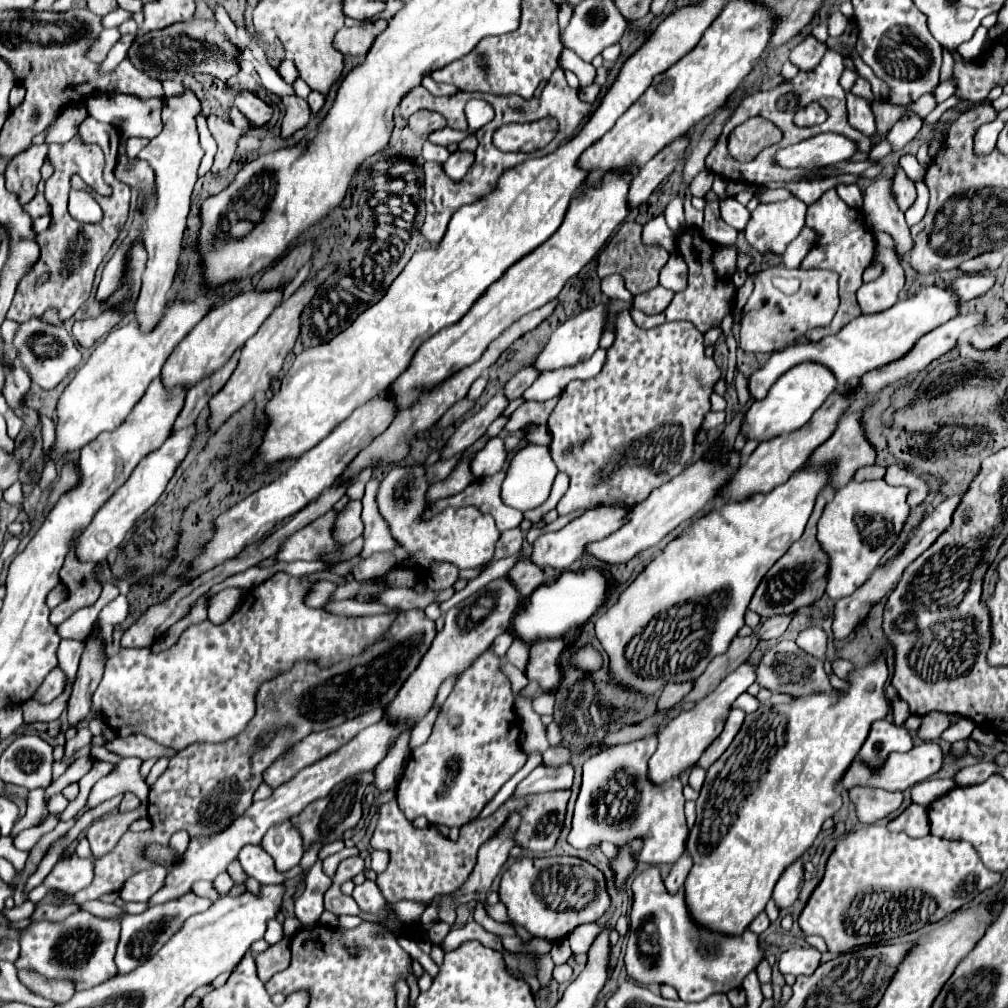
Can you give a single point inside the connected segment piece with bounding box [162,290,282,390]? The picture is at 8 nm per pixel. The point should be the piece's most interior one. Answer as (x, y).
(223, 330)

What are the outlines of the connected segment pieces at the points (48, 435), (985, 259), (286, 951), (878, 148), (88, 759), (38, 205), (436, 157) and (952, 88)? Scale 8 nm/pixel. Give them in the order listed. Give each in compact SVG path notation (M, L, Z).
M46 416L40 418L42 418L42 448L46 448L54 442L54 422Z
M986 252L986 254L982 254L982 256L976 256L976 258L972 258L972 260L966 260L966 262L962 262L962 266L960 266L960 270L962 272L968 272L968 274L974 274L974 272L978 272L978 270L996 270L998 266L1002 264L1002 256L998 254L998 252Z
M280 940L278 944L270 946L266 952L256 956L258 978L262 982L268 982L270 976L274 976L282 968L290 966L290 958L292 958L292 954L290 954L290 942L288 940Z
M886 139L880 141L876 145L872 146L871 151L869 152L869 159L879 162L883 157L888 155L891 152L891 146Z
M82 756L82 758L74 760L74 762L66 768L66 772L64 772L58 780L54 780L54 782L48 786L48 790L46 790L46 802L48 802L48 798L50 798L52 794L62 792L64 786L68 786L68 784L72 784L72 782L78 782L84 774L88 774L88 770L94 766L94 762L96 762L96 760L94 760L92 756Z
M36 194L28 204L24 204L24 210L26 210L32 218L38 218L50 214L50 204L46 202L44 194Z
M426 140L426 142L424 142L422 156L424 156L424 160L432 160L432 162L438 162L438 164L444 164L444 162L448 160L450 152L448 152L448 148L438 146L438 144L432 144L430 140Z
M954 78L942 82L942 84L936 88L936 100L938 100L938 104L944 102L944 100L946 100L948 96L952 96L954 92L956 92L956 80L954 80Z

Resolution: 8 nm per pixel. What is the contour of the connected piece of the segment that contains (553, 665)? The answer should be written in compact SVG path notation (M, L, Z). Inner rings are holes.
M540 640L530 646L530 664L526 676L538 680L544 692L552 690L560 682L558 658L562 648L562 640Z

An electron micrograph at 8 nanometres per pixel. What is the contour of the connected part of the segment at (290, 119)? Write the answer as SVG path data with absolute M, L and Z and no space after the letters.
M290 94L286 98L282 98L282 104L284 104L284 120L282 120L282 138L288 138L292 136L296 130L304 128L310 120L310 106L304 98L298 98L296 94Z

